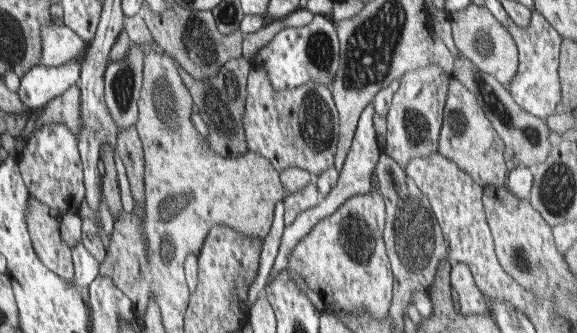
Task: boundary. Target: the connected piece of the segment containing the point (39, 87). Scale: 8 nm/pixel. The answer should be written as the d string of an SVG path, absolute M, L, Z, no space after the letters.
M68 61L66 64L49 67L33 66L20 81L16 94L33 111L45 107L50 100L75 86L79 79L81 62Z

